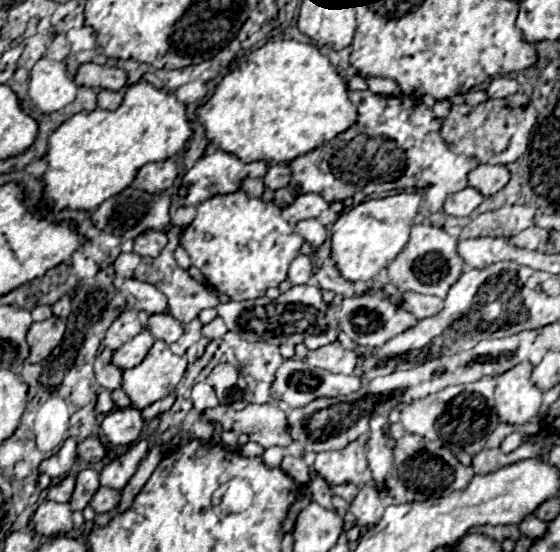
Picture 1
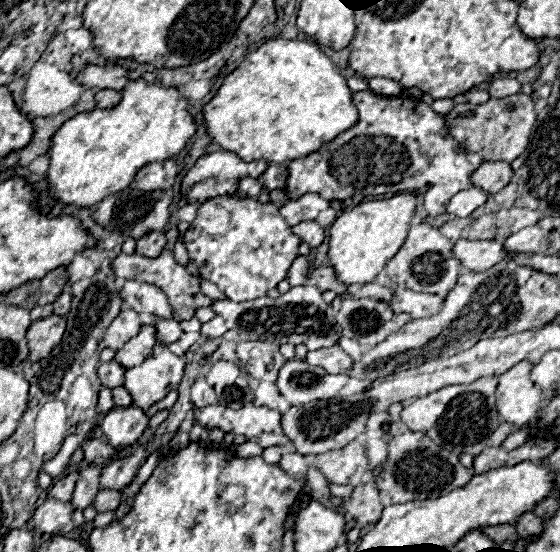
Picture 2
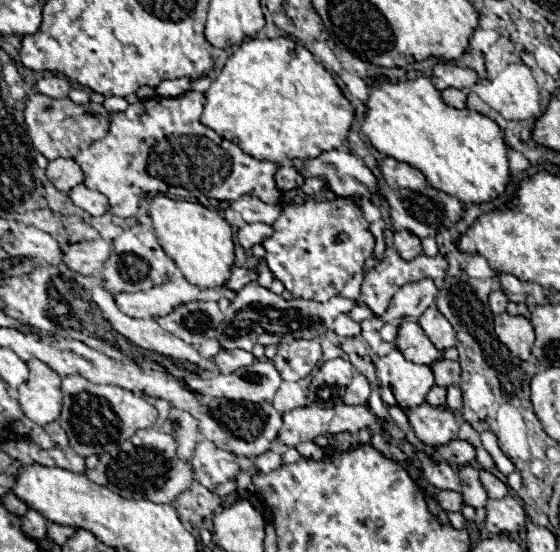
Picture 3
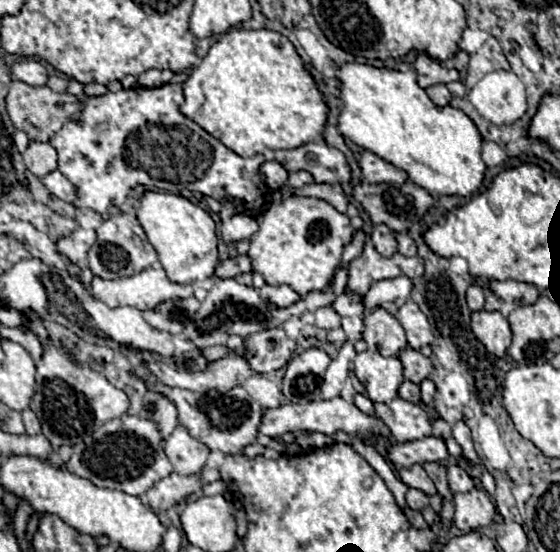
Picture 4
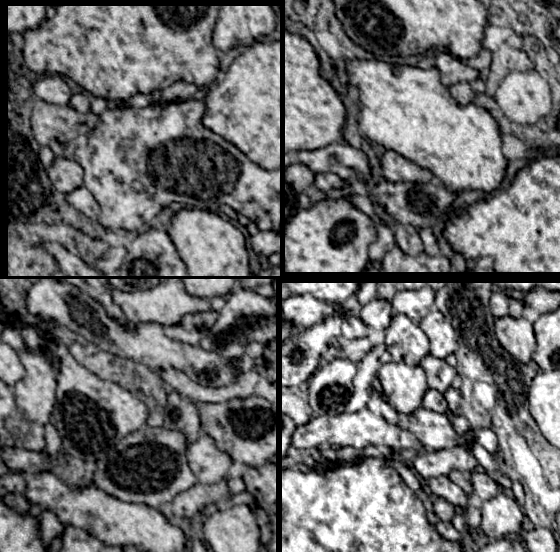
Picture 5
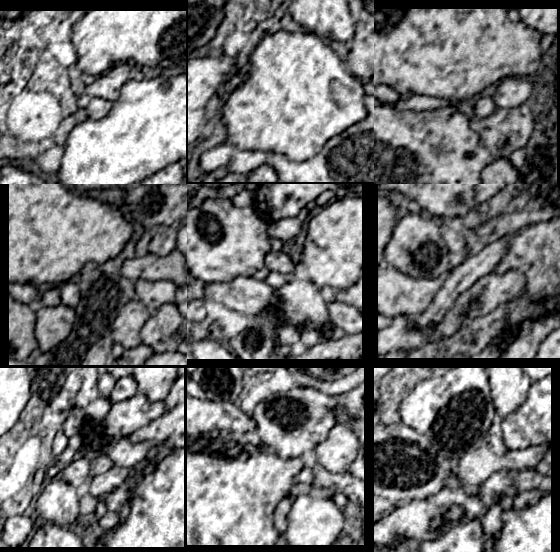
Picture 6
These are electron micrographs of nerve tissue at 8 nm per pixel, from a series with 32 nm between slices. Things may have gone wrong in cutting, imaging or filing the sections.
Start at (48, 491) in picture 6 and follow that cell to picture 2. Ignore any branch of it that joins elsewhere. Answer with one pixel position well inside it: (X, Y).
(52, 517)

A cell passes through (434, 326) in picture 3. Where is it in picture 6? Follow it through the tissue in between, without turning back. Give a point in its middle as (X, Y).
(125, 329)

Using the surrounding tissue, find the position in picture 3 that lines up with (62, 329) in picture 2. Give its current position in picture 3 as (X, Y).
(497, 329)

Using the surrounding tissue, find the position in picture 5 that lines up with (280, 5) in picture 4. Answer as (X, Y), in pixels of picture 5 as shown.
(300, 8)

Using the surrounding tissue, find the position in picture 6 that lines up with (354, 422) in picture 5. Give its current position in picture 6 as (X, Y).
(196, 407)

